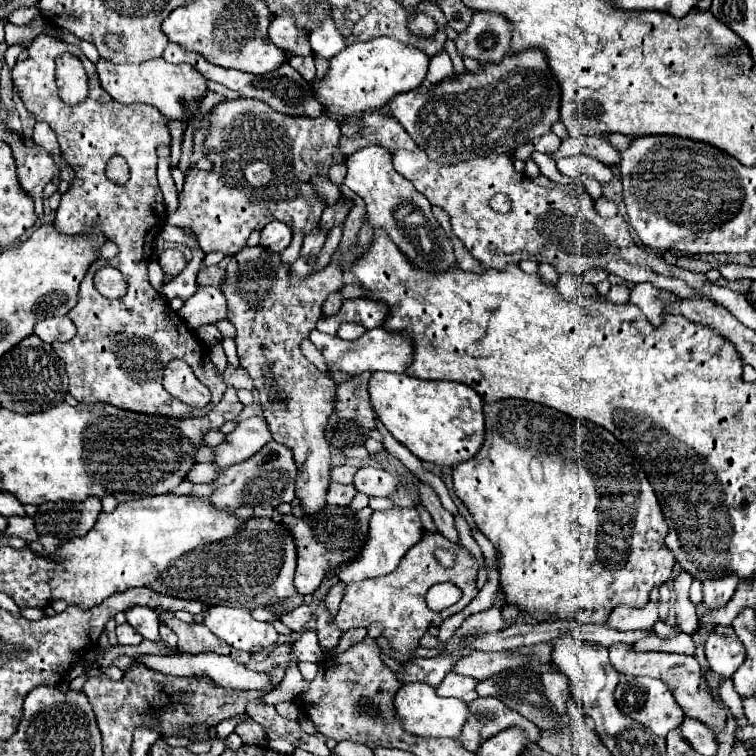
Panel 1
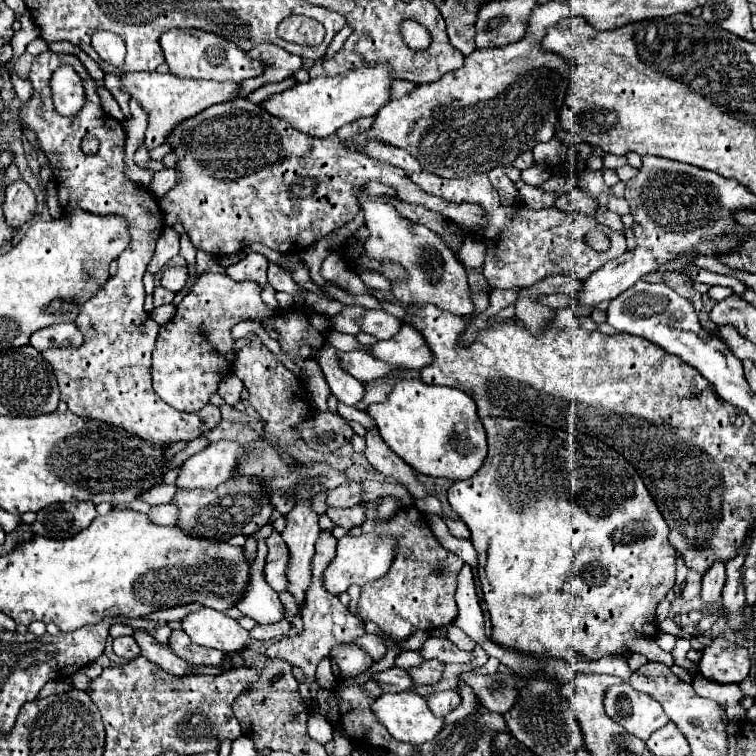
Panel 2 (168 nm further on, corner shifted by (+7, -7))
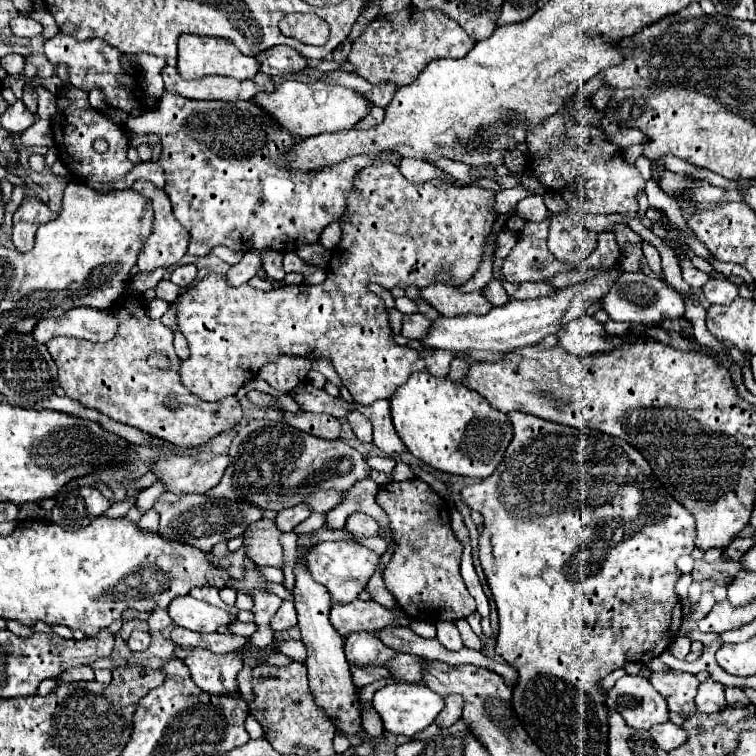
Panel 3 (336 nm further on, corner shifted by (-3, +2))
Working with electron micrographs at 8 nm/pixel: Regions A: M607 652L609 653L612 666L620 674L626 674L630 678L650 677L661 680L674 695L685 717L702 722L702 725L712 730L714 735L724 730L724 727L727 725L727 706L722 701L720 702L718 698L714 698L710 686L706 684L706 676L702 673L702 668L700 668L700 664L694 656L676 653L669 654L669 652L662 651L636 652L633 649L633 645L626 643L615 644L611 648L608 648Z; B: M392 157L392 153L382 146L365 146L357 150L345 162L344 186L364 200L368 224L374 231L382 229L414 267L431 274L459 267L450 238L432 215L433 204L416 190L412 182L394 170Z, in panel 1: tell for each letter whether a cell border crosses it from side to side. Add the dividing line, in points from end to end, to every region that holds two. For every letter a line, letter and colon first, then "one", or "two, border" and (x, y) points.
A: one
B: one

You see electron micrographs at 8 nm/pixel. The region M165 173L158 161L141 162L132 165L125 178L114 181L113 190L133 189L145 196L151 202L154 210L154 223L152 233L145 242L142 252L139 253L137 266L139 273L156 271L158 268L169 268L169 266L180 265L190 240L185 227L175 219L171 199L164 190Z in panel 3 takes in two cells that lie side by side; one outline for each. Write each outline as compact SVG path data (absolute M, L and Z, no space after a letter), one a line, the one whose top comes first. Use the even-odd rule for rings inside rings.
M158 161L132 165L125 178L114 181L113 190L128 190L136 181L143 179L153 182L157 188L164 189L165 173Z
M145 179L138 180L130 189L136 190L142 196L145 196L151 202L154 210L154 223L152 233L145 242L142 252L139 253L137 266L139 273L156 271L158 268L169 268L169 266L180 265L190 240L185 227L175 219L171 199L167 195L167 191L162 188L157 188L151 181Z

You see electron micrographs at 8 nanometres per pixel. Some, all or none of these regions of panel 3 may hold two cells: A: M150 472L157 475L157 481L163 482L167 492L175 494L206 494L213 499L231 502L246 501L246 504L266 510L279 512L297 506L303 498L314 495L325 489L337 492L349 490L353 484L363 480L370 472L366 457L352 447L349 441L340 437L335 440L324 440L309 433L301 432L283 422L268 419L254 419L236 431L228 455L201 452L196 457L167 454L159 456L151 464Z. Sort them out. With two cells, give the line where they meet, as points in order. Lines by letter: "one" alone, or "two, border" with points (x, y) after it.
A: two, border (228, 455), (228, 463), (224, 468), (221, 478), (205, 493)

